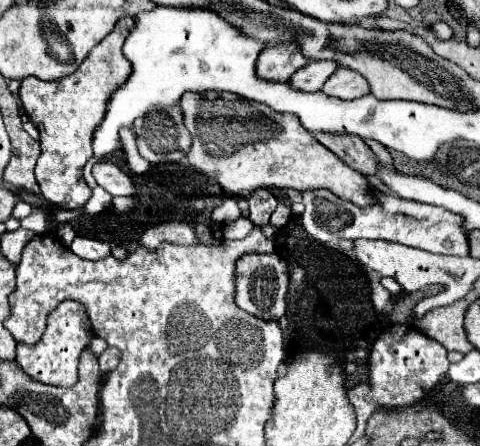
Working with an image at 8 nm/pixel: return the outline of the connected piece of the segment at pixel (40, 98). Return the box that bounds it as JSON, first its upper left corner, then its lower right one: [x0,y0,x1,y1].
[20,17,132,211]

